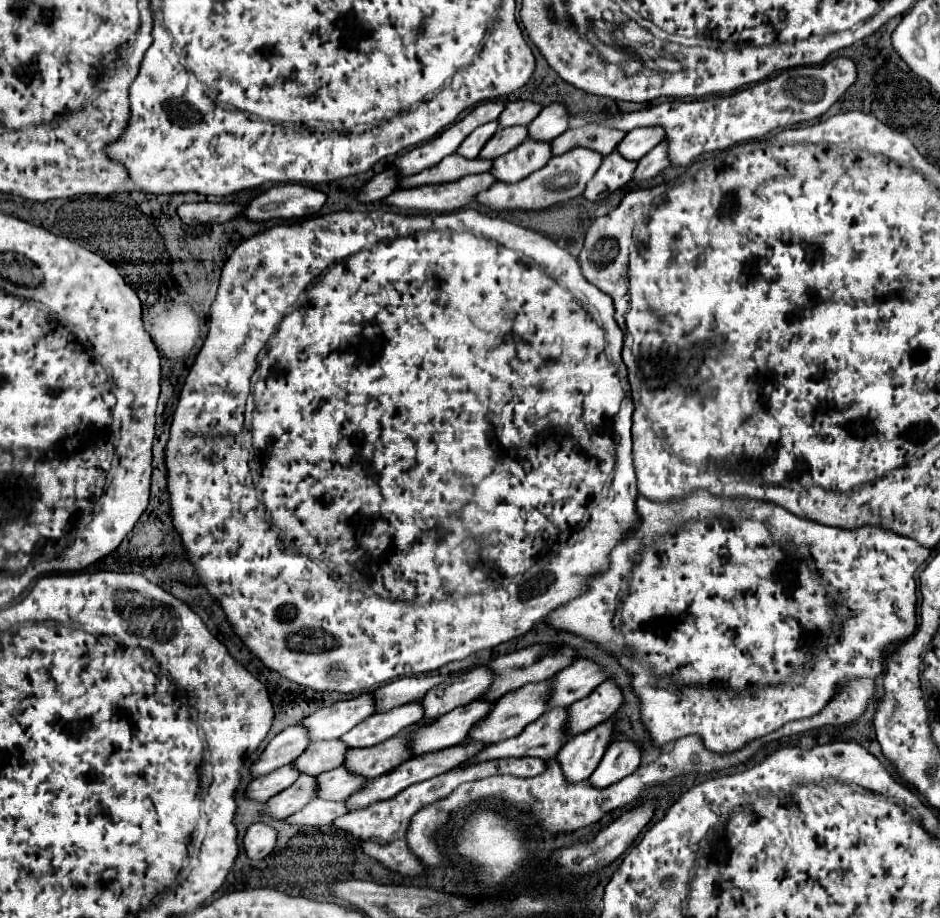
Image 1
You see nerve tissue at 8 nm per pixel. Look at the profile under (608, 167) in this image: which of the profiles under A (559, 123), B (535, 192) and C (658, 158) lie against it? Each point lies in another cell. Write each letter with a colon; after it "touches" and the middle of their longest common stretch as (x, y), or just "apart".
A: apart
B: touches (596, 170)
C: touches (634, 170)

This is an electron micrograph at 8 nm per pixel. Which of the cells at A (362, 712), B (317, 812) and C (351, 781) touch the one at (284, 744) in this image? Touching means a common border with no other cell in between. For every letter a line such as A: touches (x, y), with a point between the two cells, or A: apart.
A: touches (306, 731)
B: apart
C: apart

